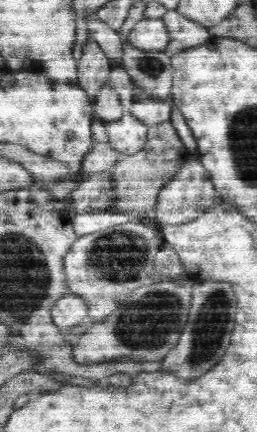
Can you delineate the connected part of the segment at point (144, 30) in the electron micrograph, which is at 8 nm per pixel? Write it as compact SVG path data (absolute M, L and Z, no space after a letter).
M140 16L133 30L128 34L131 44L145 50L168 49L171 33L167 23L162 18L147 18Z

